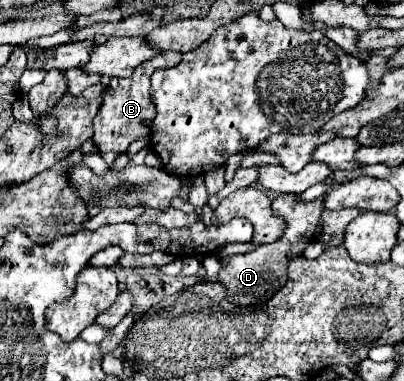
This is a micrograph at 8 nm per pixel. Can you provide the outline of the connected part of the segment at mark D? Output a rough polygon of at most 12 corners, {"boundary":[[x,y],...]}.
{"boundary":[[278,195],[286,231],[270,245],[224,259],[234,305],[262,305],[288,279],[290,259],[316,237],[324,201]]}

